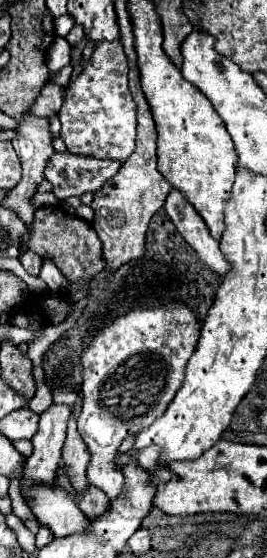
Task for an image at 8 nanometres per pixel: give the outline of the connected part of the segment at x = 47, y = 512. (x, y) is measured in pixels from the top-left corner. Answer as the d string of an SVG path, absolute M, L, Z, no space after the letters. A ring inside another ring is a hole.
M33 485L29 489L29 495L33 499L31 511L35 511L33 513L35 519L41 525L47 525L55 537L65 537L87 529L87 517L71 499L71 495L65 493L63 489L53 485L51 487Z

